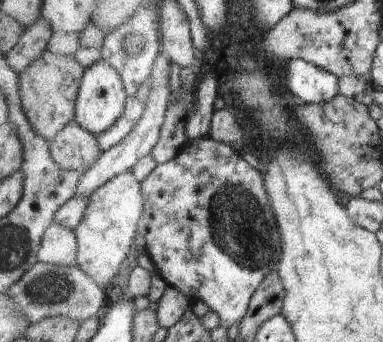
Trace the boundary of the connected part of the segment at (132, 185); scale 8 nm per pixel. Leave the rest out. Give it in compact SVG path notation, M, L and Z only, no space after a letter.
M130 170L116 176L93 193L85 218L76 228L79 238L78 266L106 289L135 248L137 232L146 208L142 181Z

